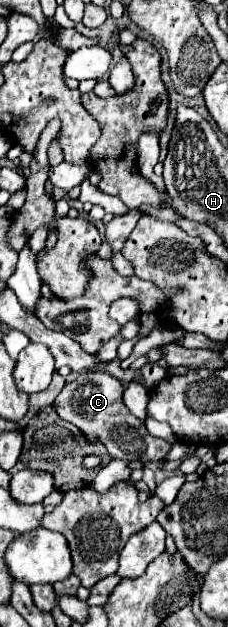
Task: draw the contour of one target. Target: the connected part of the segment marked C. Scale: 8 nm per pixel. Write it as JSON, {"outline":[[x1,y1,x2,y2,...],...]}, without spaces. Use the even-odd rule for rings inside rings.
{"outline":[[84,373,78,379,66,383,66,387,56,395,52,407,56,409,58,417,76,425,86,439,92,443,102,443,114,459,142,463,162,461,172,447,168,441,152,437,144,423,128,411,122,401,120,381,108,373]]}

